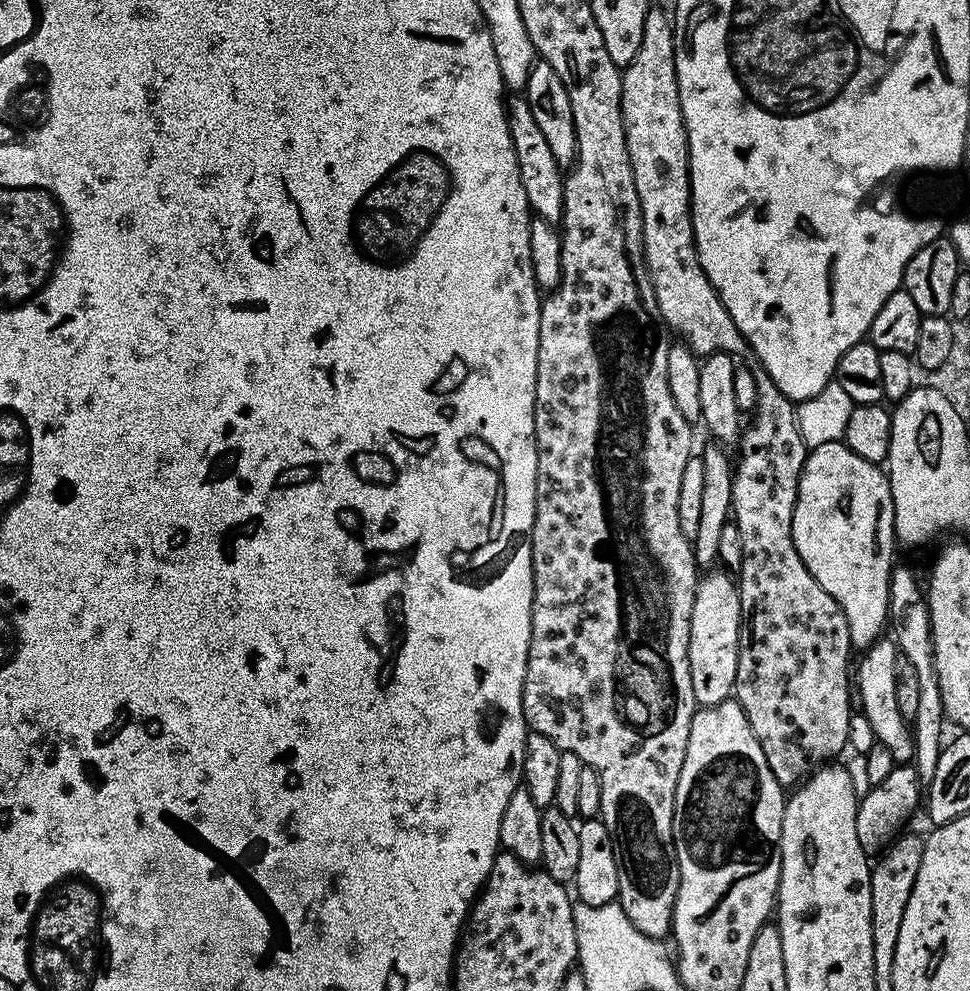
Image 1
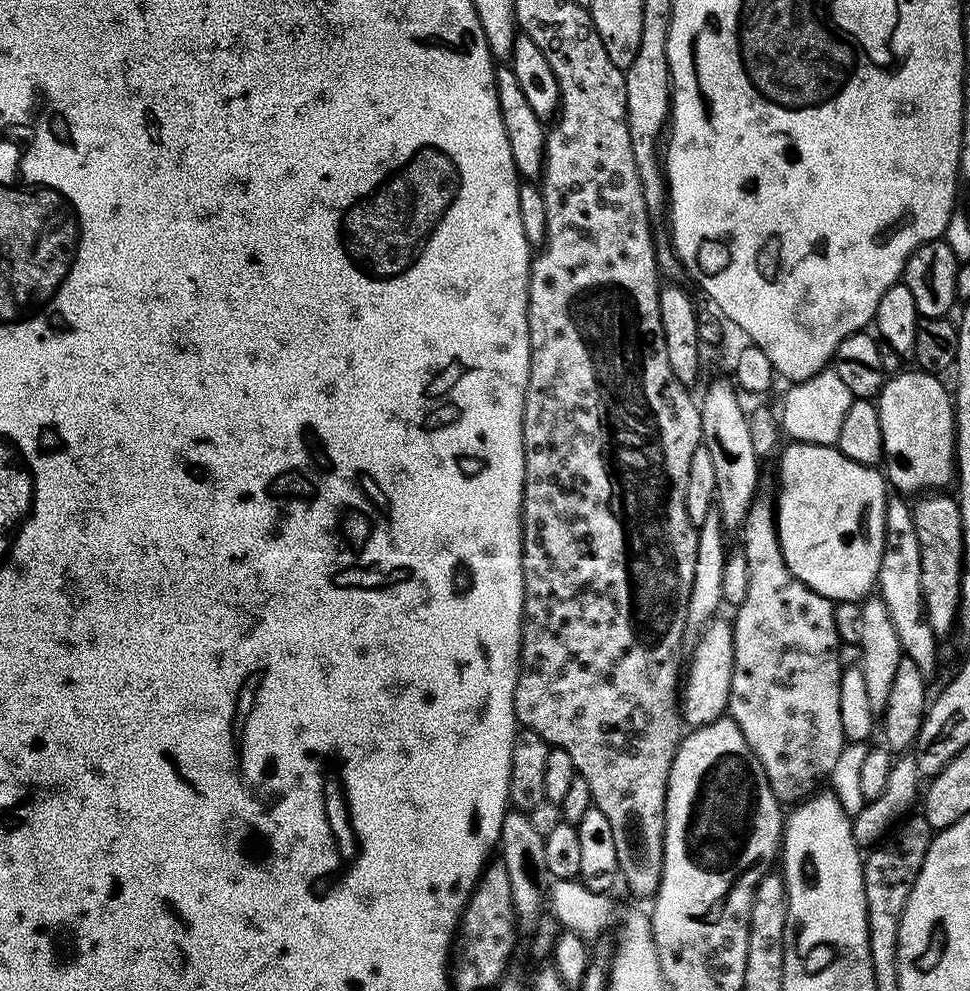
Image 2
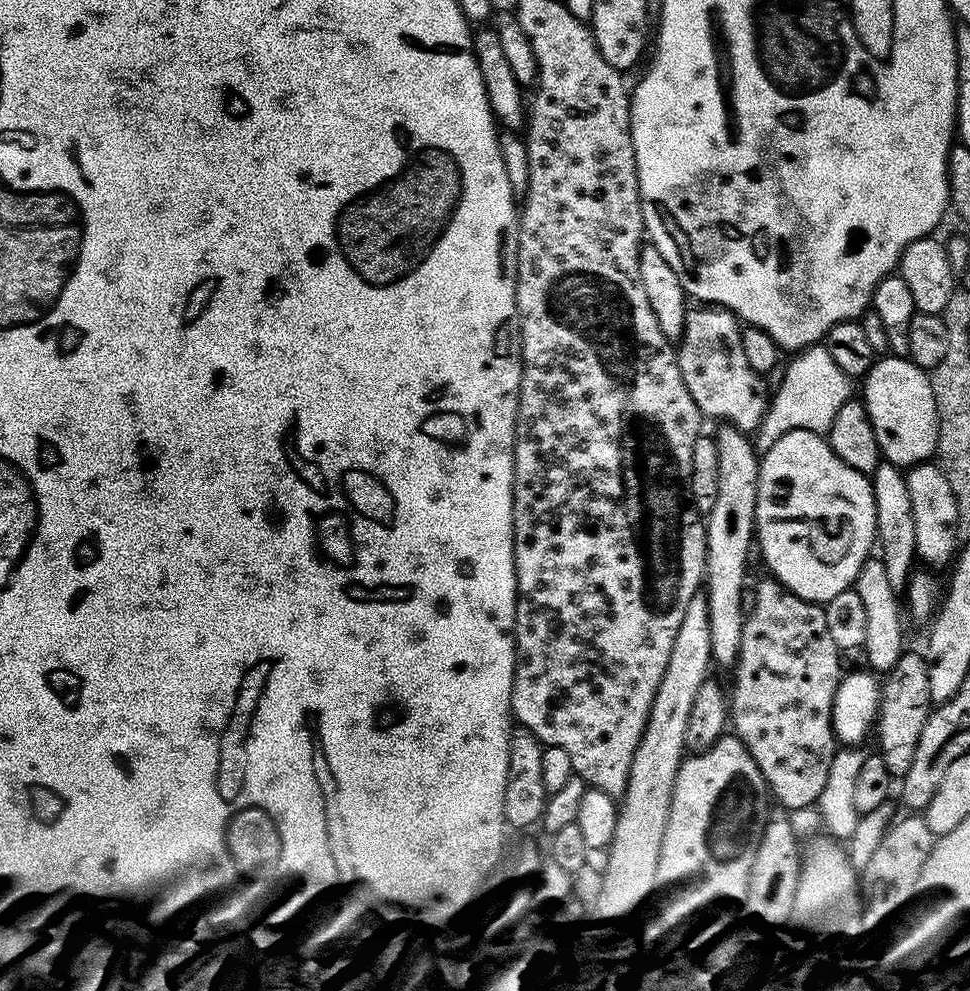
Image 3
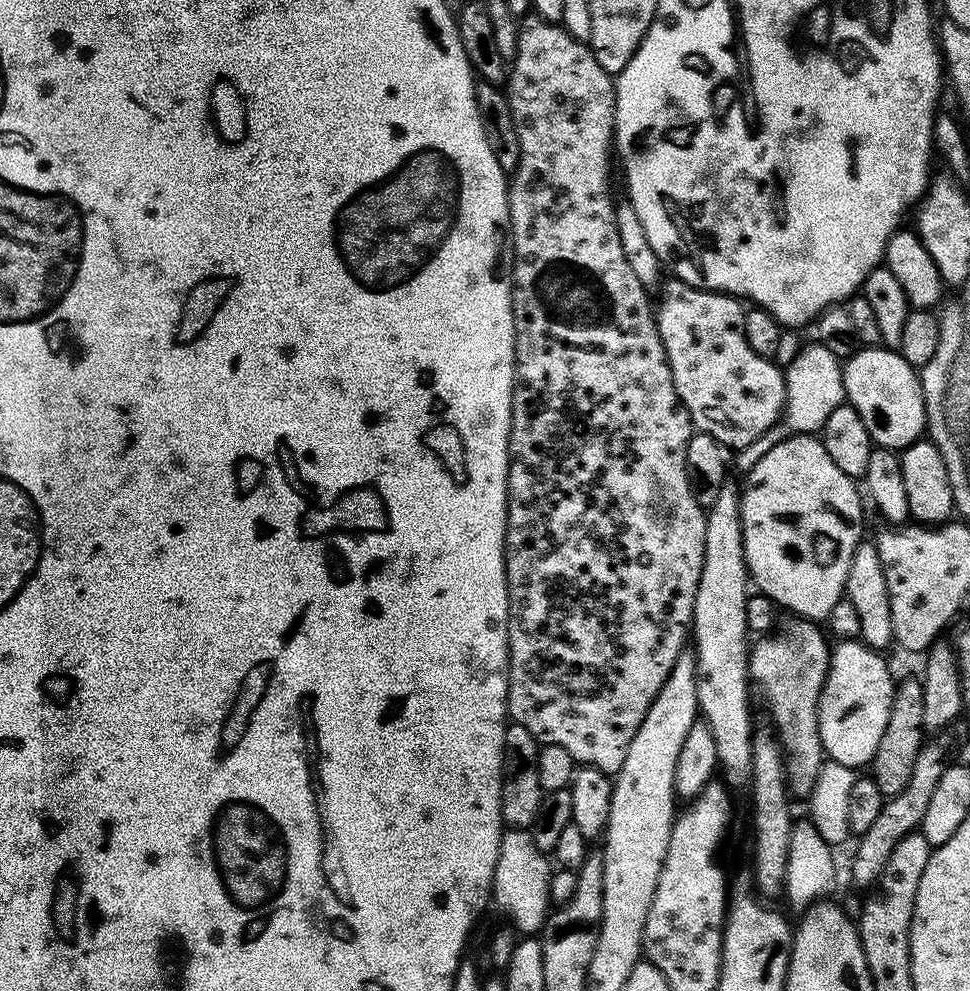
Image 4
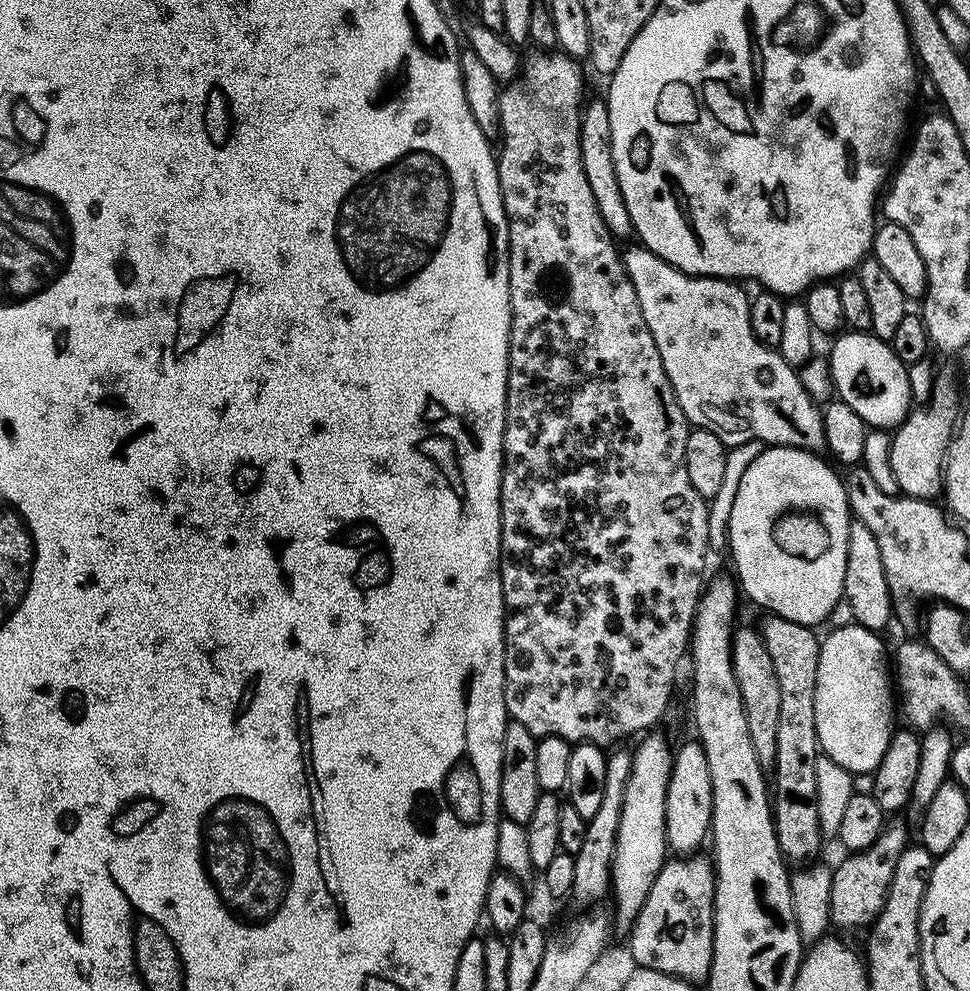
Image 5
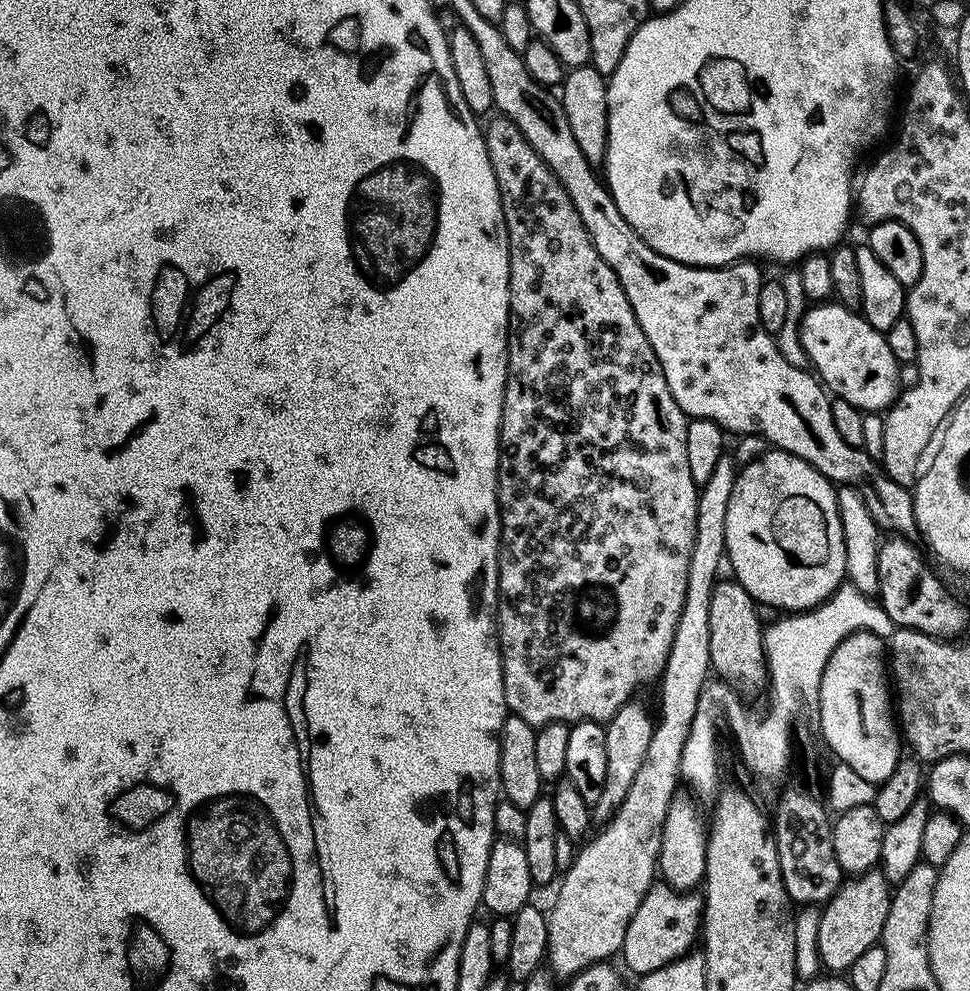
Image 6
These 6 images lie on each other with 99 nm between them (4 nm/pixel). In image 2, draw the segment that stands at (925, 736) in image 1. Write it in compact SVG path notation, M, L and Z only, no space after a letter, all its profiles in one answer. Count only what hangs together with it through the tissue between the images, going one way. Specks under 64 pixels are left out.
M889 495L886 506L886 526L884 527L884 549L878 570L878 595L890 610L890 622L898 630L901 653L910 659L926 674L936 668L936 632L928 625L924 614L924 595L922 594L922 546L918 546L918 530L914 526L912 504L903 495Z

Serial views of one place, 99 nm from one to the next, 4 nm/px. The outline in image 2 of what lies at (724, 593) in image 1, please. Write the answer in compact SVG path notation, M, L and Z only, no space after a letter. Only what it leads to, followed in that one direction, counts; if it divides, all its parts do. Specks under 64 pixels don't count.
M713 618L705 624L703 632L695 641L692 662L687 663L682 680L682 720L689 729L701 728L721 719L727 713L730 698L730 682L734 670L734 638L731 623L726 619Z

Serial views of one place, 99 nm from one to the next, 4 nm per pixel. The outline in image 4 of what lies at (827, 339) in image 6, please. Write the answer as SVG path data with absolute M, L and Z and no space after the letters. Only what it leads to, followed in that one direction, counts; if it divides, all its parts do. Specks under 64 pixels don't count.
M883 346L865 347L847 357L842 371L847 403L858 410L862 422L866 422L875 447L903 450L925 435L926 393L917 369L908 365L899 351Z

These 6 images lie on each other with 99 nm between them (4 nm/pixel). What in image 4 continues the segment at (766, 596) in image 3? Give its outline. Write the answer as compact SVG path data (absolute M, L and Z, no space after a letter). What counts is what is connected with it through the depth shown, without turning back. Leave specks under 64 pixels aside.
M781 619L774 630L761 635L757 639L760 641L751 645L748 674L751 683L764 691L768 702L771 723L784 753L784 778L788 781L789 793L793 797L808 798L826 761L819 734L819 700L828 674L830 641L824 637L825 629L817 621L788 619L792 620Z

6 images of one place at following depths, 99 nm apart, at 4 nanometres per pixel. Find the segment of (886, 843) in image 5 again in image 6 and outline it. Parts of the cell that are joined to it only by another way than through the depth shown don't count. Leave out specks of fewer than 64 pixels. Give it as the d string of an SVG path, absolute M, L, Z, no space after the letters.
M879 870L861 872L845 879L835 894L823 905L818 922L818 954L821 965L829 973L844 974L847 968L854 967L872 947L880 944L880 935L886 926L886 914L890 914L892 893L893 889L883 872Z

